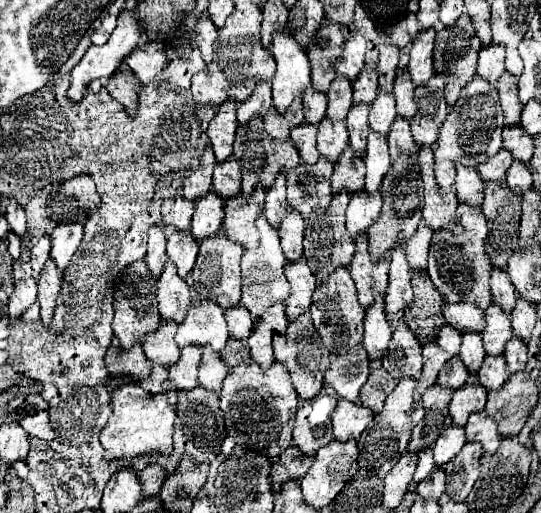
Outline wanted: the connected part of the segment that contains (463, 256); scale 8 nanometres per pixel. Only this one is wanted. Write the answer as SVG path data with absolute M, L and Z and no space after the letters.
M459 207L455 213L455 221L451 231L435 231L429 249L429 267L427 273L437 287L437 291L445 297L445 303L473 303L481 311L485 311L491 301L489 277L491 263L485 255L483 241L487 237L487 221L481 215L481 209Z

